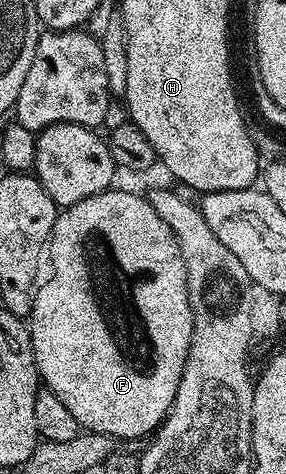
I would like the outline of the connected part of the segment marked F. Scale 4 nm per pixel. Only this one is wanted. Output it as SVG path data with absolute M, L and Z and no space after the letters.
M108 189L93 197L85 197L85 201L77 201L77 205L62 208L56 214L51 237L45 247L47 258L49 257L53 265L53 275L36 288L29 316L29 330L42 386L48 387L53 393L57 393L57 397L61 397L69 413L77 417L79 426L84 432L111 435L118 441L142 440L143 435L150 436L158 428L177 397L177 385L181 385L181 373L185 369L191 344L193 313L189 301L185 261L181 257L179 243L173 237L169 225L161 221L157 209L153 209L153 205L149 205L149 201L142 194L134 195L131 191L115 190Z

